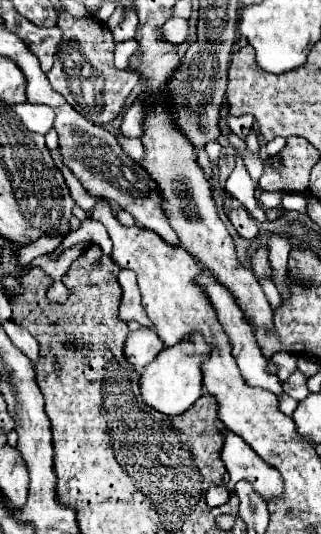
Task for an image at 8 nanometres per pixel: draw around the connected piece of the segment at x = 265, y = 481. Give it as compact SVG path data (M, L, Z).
M225 431L225 443L221 459L231 475L231 479L245 479L253 485L261 499L271 501L283 495L283 477L269 463L261 461L253 449L241 437L231 431Z

